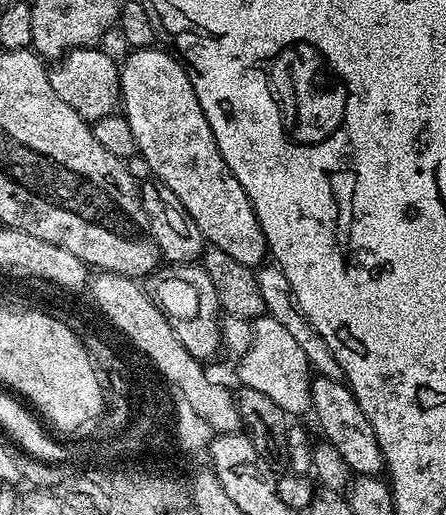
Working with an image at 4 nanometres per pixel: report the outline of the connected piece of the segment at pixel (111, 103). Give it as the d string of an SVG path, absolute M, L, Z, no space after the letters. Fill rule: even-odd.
M98 46L75 48L73 52L67 52L51 65L48 77L50 86L54 86L54 94L84 120L94 122L98 118L106 118L121 107L120 64L106 58Z

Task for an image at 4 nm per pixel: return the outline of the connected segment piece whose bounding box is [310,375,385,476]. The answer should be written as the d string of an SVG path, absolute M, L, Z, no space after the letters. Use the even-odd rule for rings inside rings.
M317 375L312 381L312 406L310 412L311 415L316 415L316 420L320 423L321 430L324 431L323 439L332 444L334 450L338 450L338 454L342 454L346 466L352 469L356 476L380 476L385 471L384 455L378 444L374 426L366 418L362 406L358 406L352 389L348 387L347 383L340 380L331 380L328 376Z

